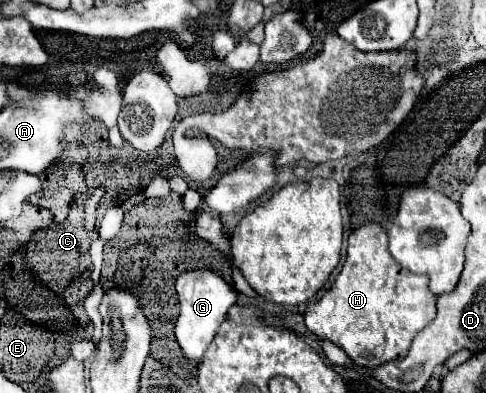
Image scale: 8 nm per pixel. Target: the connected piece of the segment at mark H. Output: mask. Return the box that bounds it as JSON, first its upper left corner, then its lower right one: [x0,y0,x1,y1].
[303,224,437,368]

